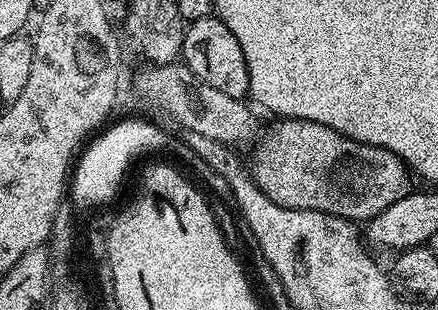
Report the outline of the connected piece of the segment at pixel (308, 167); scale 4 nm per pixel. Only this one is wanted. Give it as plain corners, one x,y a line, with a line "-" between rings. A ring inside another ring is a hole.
282,118
274,123
249,171
258,189
278,206
320,210
353,223
365,223
412,190
410,168
388,149
361,144
311,120

